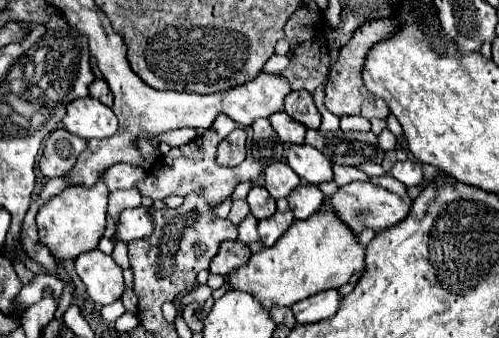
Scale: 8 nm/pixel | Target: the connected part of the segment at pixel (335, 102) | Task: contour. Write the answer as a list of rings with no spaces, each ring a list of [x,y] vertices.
[[[388,17],[388,19],[376,19],[376,21],[366,21],[362,27],[358,27],[352,35],[352,39],[340,49],[340,59],[334,65],[334,69],[330,71],[330,79],[326,85],[326,109],[332,111],[334,115],[360,115],[366,119],[372,117],[380,117],[386,119],[390,115],[390,109],[384,101],[380,101],[378,97],[372,97],[362,81],[362,65],[368,57],[368,51],[372,45],[386,41],[388,37],[392,37],[396,31],[400,29],[400,21],[396,17]]]

